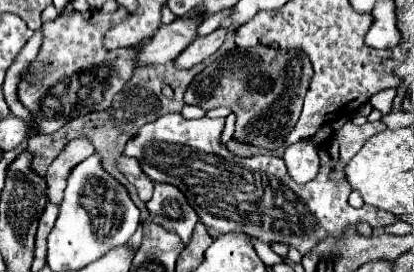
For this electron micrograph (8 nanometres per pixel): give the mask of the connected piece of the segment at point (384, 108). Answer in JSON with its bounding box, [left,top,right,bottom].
[371,88,395,114]

